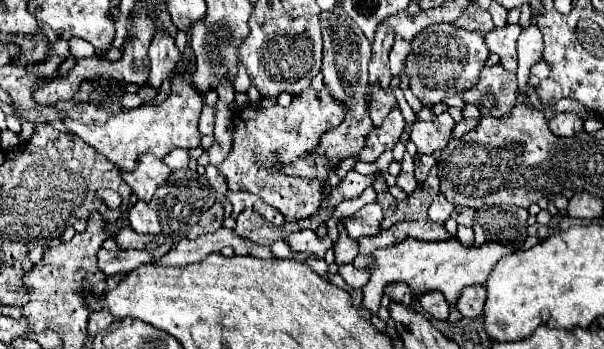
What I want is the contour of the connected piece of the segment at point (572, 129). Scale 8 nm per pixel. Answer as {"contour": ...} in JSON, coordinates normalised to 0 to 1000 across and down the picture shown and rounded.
{"contour":[[[921,324],[911,347],[907,347],[914,381],[921,381],[924,393],[947,393],[957,387],[964,375],[964,341],[954,324]]]}

